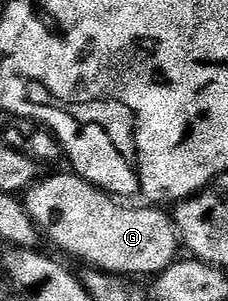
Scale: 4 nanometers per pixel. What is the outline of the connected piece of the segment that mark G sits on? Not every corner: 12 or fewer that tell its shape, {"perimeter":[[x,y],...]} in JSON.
{"perimeter":[[76,174],[23,203],[46,241],[98,272],[156,277],[173,217]]}

